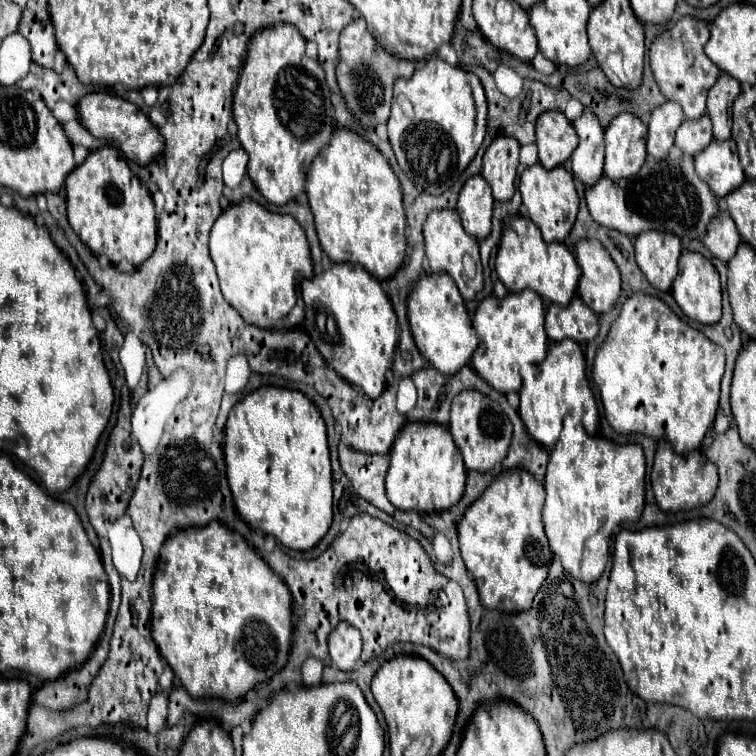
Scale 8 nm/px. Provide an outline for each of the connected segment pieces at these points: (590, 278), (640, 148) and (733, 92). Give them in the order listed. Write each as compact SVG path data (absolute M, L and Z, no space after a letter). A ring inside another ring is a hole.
M579 240L575 258L583 270L577 294L597 314L611 312L621 296L621 276L599 240Z
M627 112L615 116L605 128L605 174L611 180L623 180L635 176L645 162L647 126Z
M721 74L715 86L709 90L707 114L713 122L715 140L731 138L731 106L733 106L733 100L739 96L739 92L741 92L739 80L727 74Z

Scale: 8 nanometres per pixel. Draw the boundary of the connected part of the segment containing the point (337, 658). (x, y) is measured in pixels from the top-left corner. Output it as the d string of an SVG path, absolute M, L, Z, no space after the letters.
M339 622L329 636L331 664L339 670L353 670L361 656L361 634L347 622Z

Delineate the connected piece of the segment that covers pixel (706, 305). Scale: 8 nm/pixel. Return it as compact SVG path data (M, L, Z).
M685 252L679 258L679 274L671 290L683 314L699 324L715 324L721 318L721 284L715 266L697 252Z

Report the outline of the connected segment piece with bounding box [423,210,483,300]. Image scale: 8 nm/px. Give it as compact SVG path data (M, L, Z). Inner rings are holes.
M435 210L435 212L431 212L431 216L427 218L427 224L423 226L423 234L425 234L425 256L429 260L431 272L433 274L435 272L449 274L455 280L463 300L473 300L483 290L483 268L481 268L481 260L479 260L477 238L463 230L459 214L455 210ZM465 254L469 254L477 264L477 276L473 280L467 278L467 274L463 270L463 256Z

